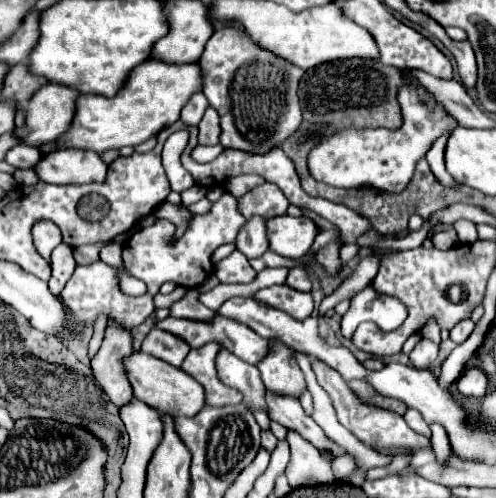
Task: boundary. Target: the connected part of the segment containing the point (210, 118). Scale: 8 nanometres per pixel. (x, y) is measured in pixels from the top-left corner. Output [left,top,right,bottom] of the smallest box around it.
[198,108,222,146]

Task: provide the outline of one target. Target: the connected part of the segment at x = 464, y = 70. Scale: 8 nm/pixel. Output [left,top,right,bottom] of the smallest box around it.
[442,38,478,88]

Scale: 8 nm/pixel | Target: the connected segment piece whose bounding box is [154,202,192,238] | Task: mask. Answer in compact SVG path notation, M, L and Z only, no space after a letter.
M164 202L162 206L156 208L154 212L156 218L166 218L170 220L174 226L176 226L175 238L180 238L188 226L188 220L190 220L190 212L186 208L180 208L180 204L170 204L170 202Z

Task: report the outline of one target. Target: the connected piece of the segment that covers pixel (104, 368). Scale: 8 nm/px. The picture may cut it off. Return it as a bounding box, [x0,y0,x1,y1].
[92,320,132,406]

